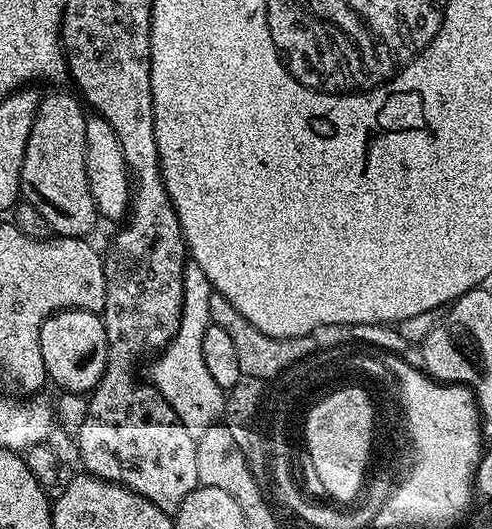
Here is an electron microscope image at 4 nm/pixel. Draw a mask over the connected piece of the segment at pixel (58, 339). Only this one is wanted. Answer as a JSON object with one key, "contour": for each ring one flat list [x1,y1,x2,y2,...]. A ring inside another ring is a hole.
{"contour":[[63,309,42,323,40,332,42,359,48,381,65,393,91,394,108,369,108,336,101,314,85,309]]}

